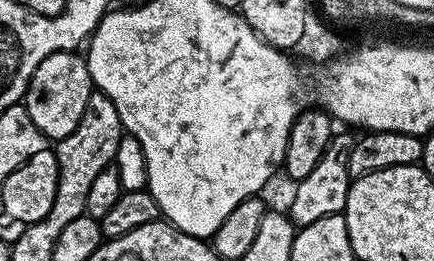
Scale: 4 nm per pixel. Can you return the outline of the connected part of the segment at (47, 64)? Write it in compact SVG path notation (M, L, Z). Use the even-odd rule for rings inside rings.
M81 52L53 53L36 67L30 76L30 84L26 86L24 104L28 115L32 115L32 123L40 127L40 131L48 139L62 141L80 123L80 115L84 115L84 107L88 103L88 95L94 89L94 81L86 66L86 58Z

